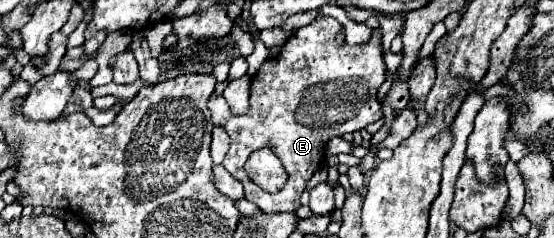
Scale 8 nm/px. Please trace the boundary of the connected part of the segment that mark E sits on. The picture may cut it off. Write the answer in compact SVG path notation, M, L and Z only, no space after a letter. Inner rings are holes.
M318 16L312 24L294 32L282 46L278 58L268 58L252 78L250 110L246 114L234 116L223 96L215 92L208 100L214 126L224 128L230 136L230 150L222 164L244 184L246 200L254 202L262 212L296 212L306 182L324 162L326 142L346 132L364 130L382 118L382 104L376 98L378 88L386 80L380 30L374 30L368 44L344 44L338 48L334 38L340 28L334 18ZM264 146L280 158L288 172L284 188L276 194L260 190L244 170L248 154Z

